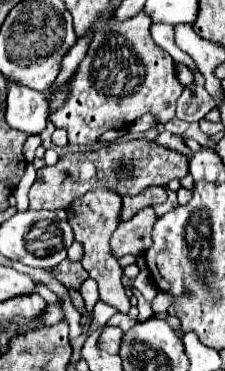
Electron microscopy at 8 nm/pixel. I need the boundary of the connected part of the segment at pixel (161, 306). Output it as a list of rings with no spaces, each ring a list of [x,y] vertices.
[[[157,292],[157,296],[153,298],[153,312],[157,314],[157,310],[167,310],[169,306],[171,306],[171,302],[173,302],[173,296],[171,294],[167,294],[167,292]]]

